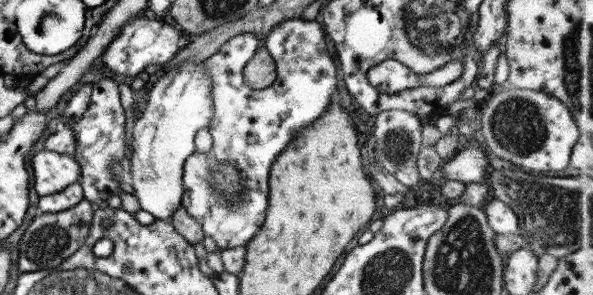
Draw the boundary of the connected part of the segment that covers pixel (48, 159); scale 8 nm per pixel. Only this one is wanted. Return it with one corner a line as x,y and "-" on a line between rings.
41,149
31,158
33,188
39,197
55,194
78,182
80,169
77,162
66,154

